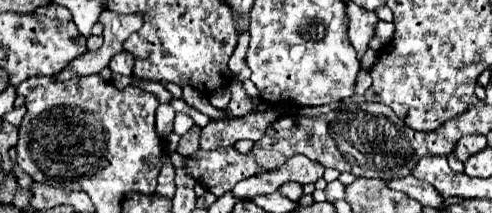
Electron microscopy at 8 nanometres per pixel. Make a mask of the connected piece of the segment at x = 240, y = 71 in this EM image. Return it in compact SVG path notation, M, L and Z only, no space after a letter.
M242 32L240 34L240 40L238 40L238 46L230 58L230 68L232 68L232 74L234 74L233 81L244 82L246 78L250 78L250 68L246 64L246 48L248 48L248 38L250 34L248 32Z

